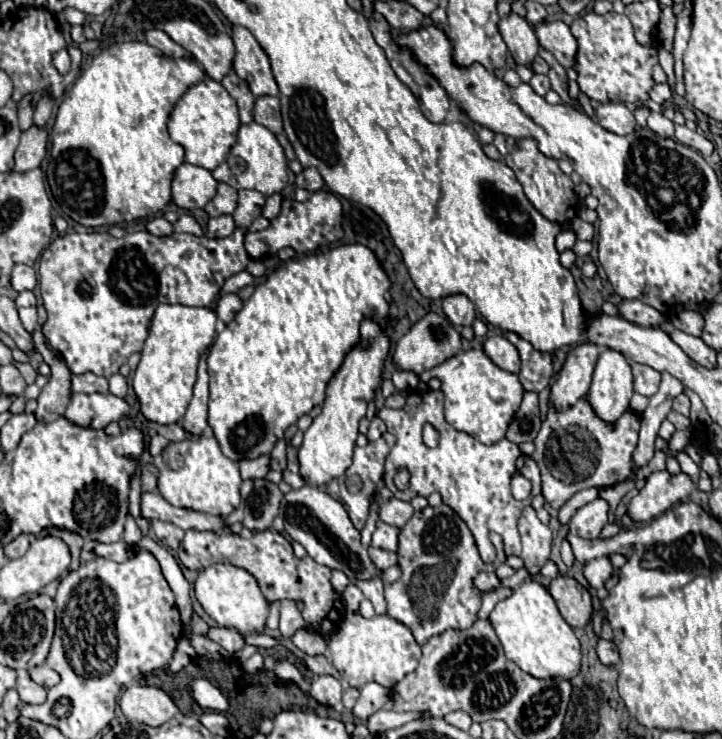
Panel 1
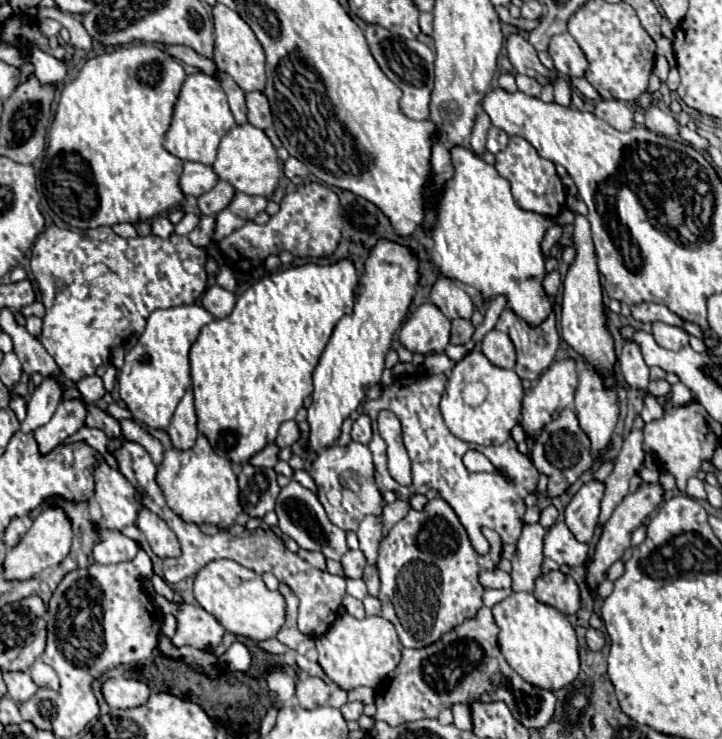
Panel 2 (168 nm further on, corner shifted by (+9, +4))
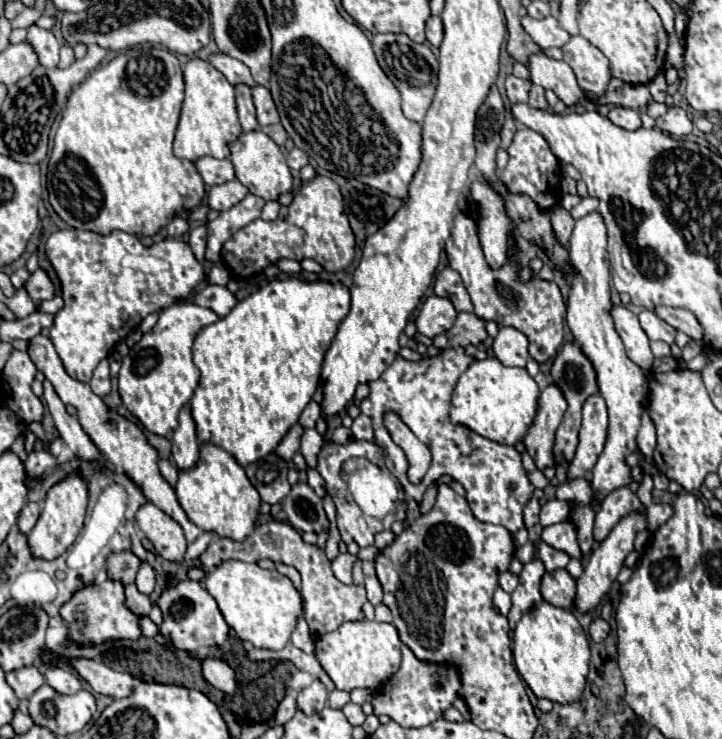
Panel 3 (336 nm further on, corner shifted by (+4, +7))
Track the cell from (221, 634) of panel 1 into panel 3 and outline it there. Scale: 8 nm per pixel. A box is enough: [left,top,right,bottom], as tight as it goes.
[154,581,230,653]

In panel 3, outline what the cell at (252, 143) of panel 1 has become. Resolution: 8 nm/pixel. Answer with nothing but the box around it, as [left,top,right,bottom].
[228,129,292,201]

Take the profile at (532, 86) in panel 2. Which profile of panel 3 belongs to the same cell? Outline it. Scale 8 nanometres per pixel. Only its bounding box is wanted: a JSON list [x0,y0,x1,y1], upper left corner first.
[528,83,548,109]

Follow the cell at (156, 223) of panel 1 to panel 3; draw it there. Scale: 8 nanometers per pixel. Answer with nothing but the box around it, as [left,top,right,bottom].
[166,217,188,237]

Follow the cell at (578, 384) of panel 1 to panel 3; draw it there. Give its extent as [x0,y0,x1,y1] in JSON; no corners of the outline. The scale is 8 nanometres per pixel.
[524,383,566,469]

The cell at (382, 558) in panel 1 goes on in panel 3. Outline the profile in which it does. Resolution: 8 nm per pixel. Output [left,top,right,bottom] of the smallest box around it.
[332,553,356,585]

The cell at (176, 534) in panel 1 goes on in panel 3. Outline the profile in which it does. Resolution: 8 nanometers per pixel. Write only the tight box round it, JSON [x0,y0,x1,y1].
[136,503,186,561]

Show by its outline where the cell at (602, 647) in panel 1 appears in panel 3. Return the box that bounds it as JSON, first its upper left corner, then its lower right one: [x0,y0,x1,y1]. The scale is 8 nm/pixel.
[590,617,610,643]

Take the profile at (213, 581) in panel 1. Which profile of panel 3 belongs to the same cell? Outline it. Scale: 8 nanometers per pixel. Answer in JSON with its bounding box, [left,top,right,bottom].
[204,561,302,649]

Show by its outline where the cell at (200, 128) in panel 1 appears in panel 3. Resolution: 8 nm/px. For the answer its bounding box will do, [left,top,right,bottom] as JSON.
[174,59,242,161]

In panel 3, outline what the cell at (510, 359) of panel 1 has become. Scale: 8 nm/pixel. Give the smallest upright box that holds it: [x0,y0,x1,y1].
[492,327,528,367]

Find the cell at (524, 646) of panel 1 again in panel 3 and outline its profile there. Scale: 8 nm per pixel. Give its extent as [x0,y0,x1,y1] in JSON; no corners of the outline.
[512,601,590,703]

